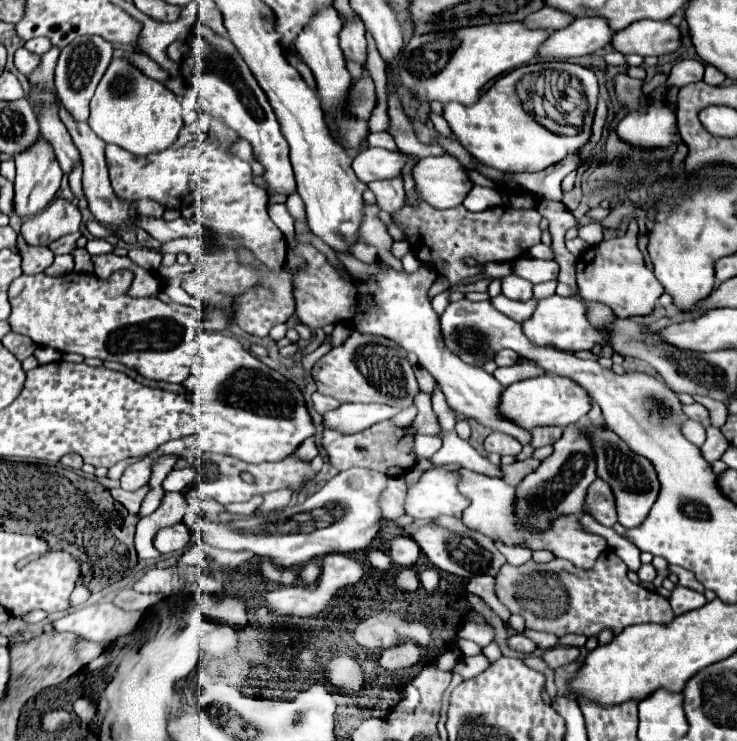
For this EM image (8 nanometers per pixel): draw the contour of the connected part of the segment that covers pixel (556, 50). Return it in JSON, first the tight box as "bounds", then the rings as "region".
{"bounds":[538,18,614,58],"region":[[[578,18],[568,28],[556,30],[538,48],[540,58],[586,56],[610,44],[614,32],[604,18]]]}

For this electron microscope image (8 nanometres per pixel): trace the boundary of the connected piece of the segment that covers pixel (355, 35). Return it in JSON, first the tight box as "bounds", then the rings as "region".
{"bounds":[340,22,366,64],"region":[[[344,22],[340,30],[340,48],[346,60],[364,64],[366,54],[366,38],[364,38],[364,24],[362,22]]]}

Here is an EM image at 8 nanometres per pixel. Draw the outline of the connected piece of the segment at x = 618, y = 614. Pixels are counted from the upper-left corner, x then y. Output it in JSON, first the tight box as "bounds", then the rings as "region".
{"bounds":[494,550,674,636],"region":[[[608,550],[606,554],[606,568],[608,572],[600,580],[596,580],[594,570],[582,572],[560,558],[554,558],[546,564],[528,560],[520,568],[504,564],[494,576],[494,590],[498,600],[508,608],[510,614],[520,614],[526,620],[526,628],[556,636],[564,636],[570,632],[596,636],[604,628],[612,628],[614,634],[618,634],[630,624],[668,624],[674,620],[670,602],[666,598],[628,580],[628,568],[614,550]]]}

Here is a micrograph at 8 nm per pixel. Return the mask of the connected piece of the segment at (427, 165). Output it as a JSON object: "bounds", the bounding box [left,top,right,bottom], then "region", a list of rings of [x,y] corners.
{"bounds":[412,154,472,208],"region":[[[450,154],[438,158],[420,158],[412,166],[412,178],[420,200],[432,208],[454,208],[462,204],[472,188],[464,166]]]}

